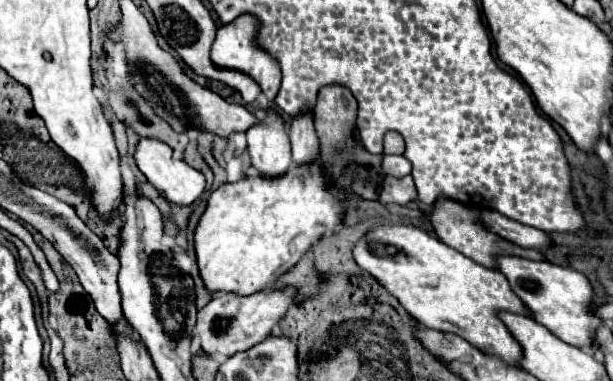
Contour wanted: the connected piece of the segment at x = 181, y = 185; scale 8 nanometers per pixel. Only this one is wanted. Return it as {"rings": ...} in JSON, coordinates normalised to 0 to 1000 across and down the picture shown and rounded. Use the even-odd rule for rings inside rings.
{"rings":[[[232,357],[225,367],[225,378],[222,378],[219,420],[222,420],[222,436],[228,441],[228,451],[241,467],[241,478],[248,488],[254,488],[254,499],[274,530],[281,530],[287,541],[307,541],[333,504],[333,483],[336,483],[333,462],[323,446],[316,446],[313,436],[307,436],[300,420],[284,415],[281,388],[264,367],[254,367],[254,362],[245,362],[245,357]]]}

